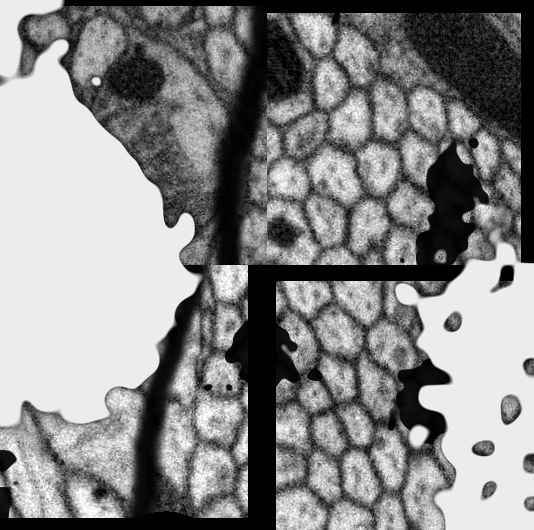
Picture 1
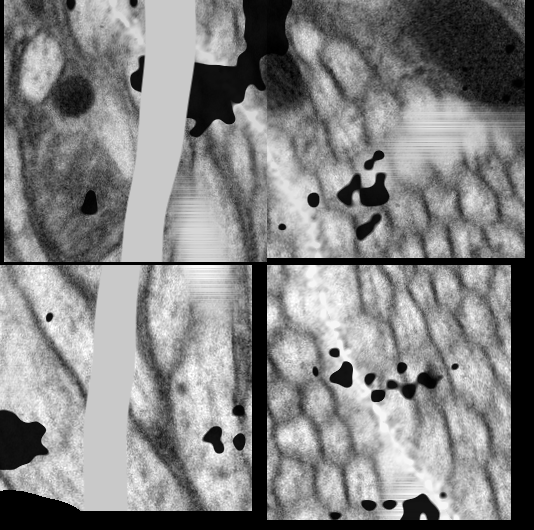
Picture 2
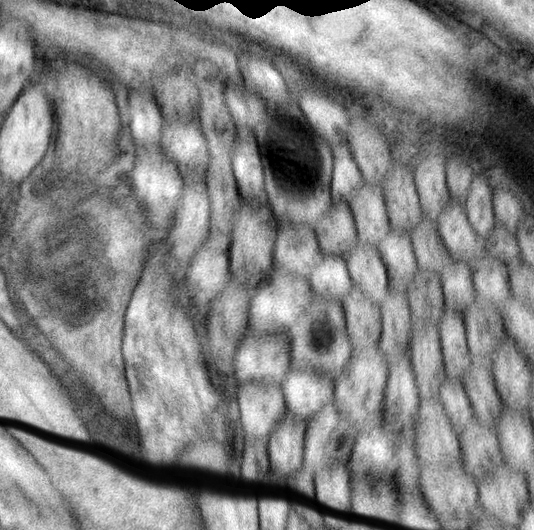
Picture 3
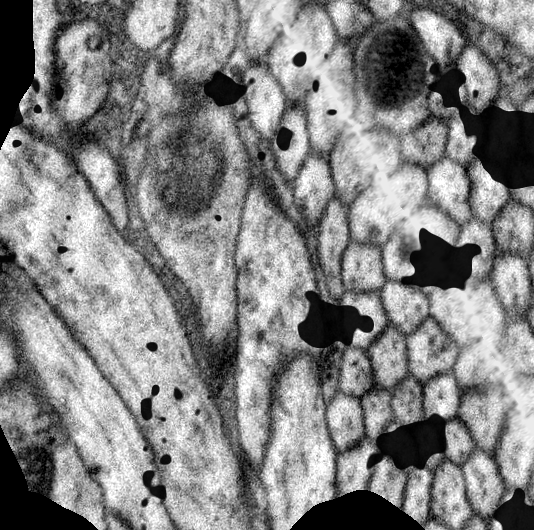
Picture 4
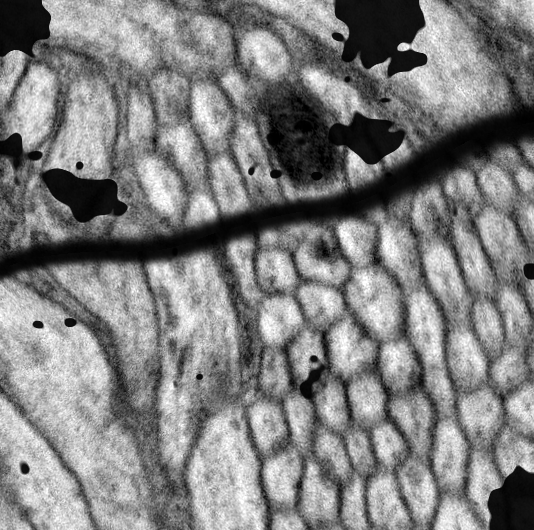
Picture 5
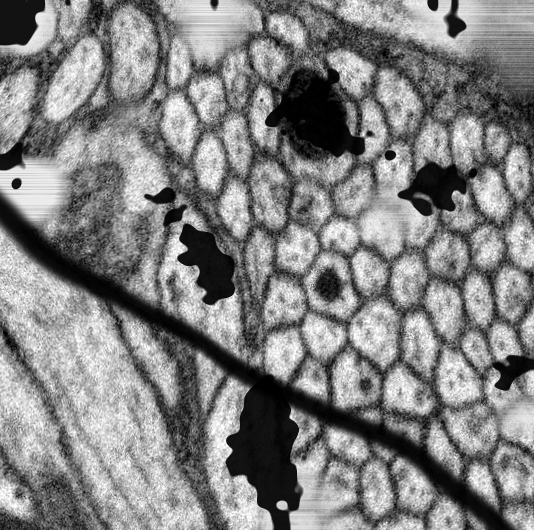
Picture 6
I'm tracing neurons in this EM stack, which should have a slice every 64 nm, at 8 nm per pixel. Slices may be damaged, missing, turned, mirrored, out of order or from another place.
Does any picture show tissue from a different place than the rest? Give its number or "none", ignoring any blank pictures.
none

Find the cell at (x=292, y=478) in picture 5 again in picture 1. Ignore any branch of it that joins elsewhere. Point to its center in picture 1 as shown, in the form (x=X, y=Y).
(x=217, y=418)

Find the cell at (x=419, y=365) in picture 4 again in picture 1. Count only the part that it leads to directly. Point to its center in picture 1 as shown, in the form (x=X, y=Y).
(x=339, y=337)

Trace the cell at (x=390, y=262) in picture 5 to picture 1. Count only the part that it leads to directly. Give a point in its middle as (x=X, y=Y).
(x=369, y=221)

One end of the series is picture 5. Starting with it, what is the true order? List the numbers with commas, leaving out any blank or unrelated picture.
5, 4, 3, 6, 2, 1

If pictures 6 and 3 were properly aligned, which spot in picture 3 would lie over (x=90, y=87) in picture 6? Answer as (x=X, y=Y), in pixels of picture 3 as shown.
(x=39, y=148)

